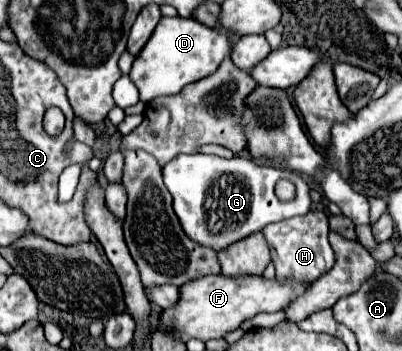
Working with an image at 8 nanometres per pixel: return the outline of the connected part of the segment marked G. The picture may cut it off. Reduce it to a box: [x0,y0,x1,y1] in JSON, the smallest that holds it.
[162,155,312,253]

